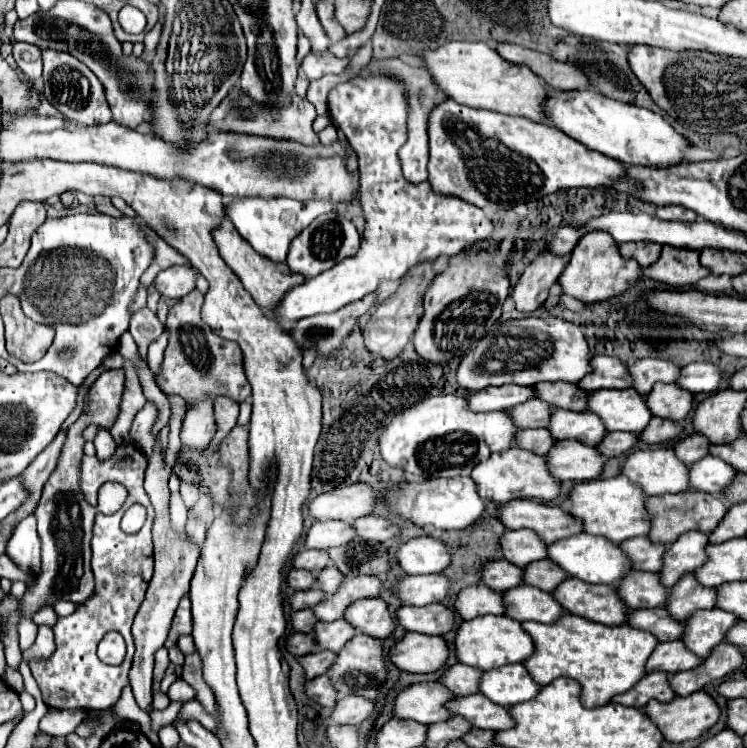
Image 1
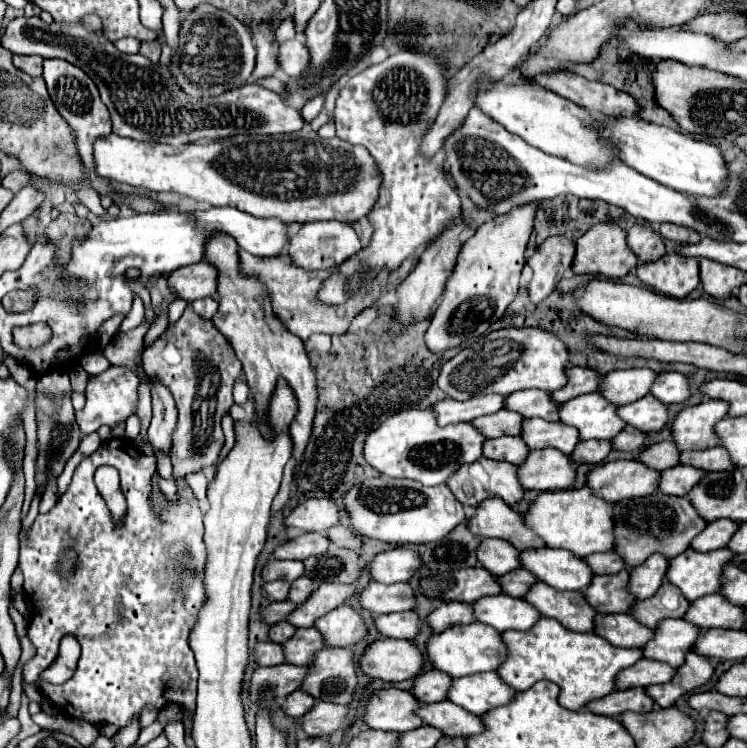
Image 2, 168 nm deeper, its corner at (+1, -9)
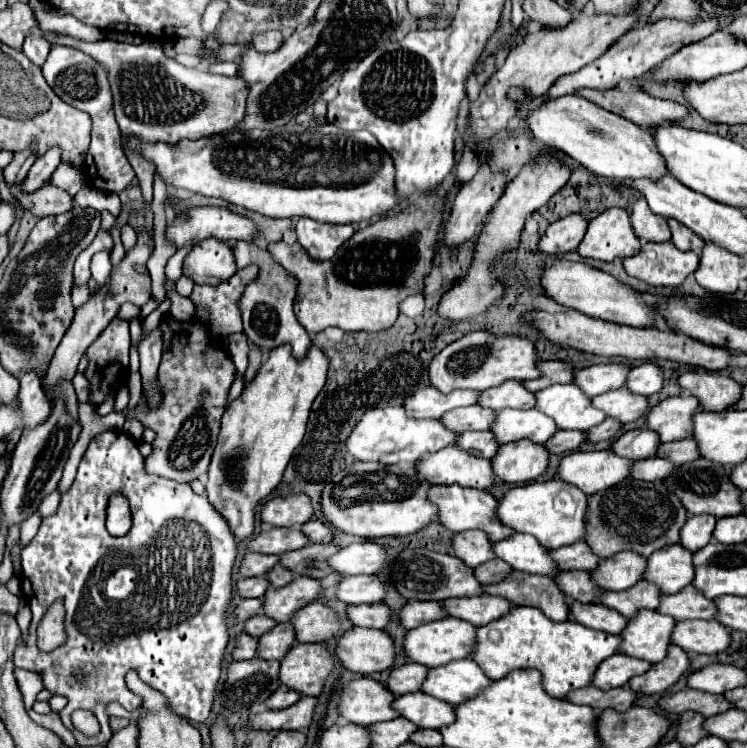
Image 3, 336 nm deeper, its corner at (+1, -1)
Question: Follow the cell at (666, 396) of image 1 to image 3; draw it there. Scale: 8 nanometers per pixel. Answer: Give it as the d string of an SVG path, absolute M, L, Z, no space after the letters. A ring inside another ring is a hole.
M621 387L615 391L607 391L599 397L593 397L595 407L605 411L609 417L619 419L621 423L631 423L645 417L651 411L649 399L645 395L631 393L629 389Z

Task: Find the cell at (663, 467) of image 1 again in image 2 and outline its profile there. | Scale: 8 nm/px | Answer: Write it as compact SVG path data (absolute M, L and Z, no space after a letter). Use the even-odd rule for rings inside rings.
M609 461L605 465L595 465L585 477L591 493L609 503L651 495L657 491L659 483L659 471L639 461Z

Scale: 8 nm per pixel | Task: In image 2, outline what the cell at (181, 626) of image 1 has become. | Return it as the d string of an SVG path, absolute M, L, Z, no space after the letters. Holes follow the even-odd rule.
M113 437L111 441L103 441L99 445L99 449L95 453L91 453L89 457L85 457L79 467L75 469L73 473L73 481L69 485L69 489L65 491L65 495L57 501L57 505L45 513L45 515L39 515L33 523L33 527L27 531L27 533L21 533L21 553L19 553L19 569L23 571L23 577L25 577L25 583L23 583L23 591L29 591L29 579L33 579L33 597L27 597L29 605L31 605L31 623L29 621L27 636L30 641L33 641L33 645L37 647L37 655L25 665L25 681L31 681L31 683L37 683L39 681L39 673L45 671L55 659L57 659L57 653L59 653L59 641L65 637L65 635L75 635L77 641L81 643L81 659L79 659L79 667L75 671L75 675L65 681L63 685L49 685L49 683L39 683L39 687L43 689L41 693L47 695L51 701L55 701L59 705L59 709L63 713L69 713L69 707L71 707L71 717L75 719L83 719L91 725L95 723L115 723L119 727L125 727L129 725L135 717L141 715L141 711L151 705L155 709L163 709L165 705L169 703L179 703L185 711L189 711L191 715L195 713L195 695L197 695L197 667L195 667L195 657L193 657L193 651L189 647L189 633L191 633L191 627L195 627L195 619L197 619L197 613L201 611L203 607L203 599L205 599L205 591L203 591L203 569L205 569L205 561L207 561L207 549L205 549L205 543L203 543L203 513L199 509L199 501L193 497L193 499L183 499L179 495L179 491L173 495L173 497L167 497L167 509L159 509L151 503L151 475L157 471L157 465L155 465L155 457L147 457L137 445L135 441L131 439L117 439ZM101 465L113 465L117 471L121 471L121 489L125 493L125 499L127 499L127 515L123 519L123 523L119 527L113 525L113 519L111 519L111 513L103 501L103 497L99 495L95 483L93 483L93 473L97 471L97 467ZM65 549L75 549L77 553L77 565L75 565L75 571L73 575L69 577L61 577L59 575L59 563L61 563L61 557L65 553Z

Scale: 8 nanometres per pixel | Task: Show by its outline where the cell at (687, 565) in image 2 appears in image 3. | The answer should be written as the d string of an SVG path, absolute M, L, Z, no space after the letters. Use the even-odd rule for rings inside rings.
M681 543L663 547L647 559L645 581L655 583L667 595L679 593L681 589L691 585L693 579L695 579L693 553L687 551Z

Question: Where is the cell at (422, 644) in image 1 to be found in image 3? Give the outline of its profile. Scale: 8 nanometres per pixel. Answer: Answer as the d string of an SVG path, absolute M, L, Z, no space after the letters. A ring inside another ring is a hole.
M353 627L345 631L335 649L345 669L371 675L395 665L393 637L381 629Z

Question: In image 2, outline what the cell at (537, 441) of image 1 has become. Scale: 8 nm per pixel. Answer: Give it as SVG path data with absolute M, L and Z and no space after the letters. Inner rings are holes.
M497 437L497 439L487 439L483 445L483 457L495 459L495 461L507 461L513 465L519 465L525 461L529 449L519 437Z

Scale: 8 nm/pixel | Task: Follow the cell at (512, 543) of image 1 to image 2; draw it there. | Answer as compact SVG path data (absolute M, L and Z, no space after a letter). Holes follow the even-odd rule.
M483 539L475 555L483 569L491 571L495 577L519 567L519 551L503 539Z

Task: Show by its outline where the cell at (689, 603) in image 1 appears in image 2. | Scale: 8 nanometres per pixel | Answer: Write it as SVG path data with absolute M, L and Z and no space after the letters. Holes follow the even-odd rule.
M663 583L659 587L659 591L651 597L651 599L643 599L643 601L635 601L635 611L631 611L631 615L635 619L639 619L645 627L651 627L655 629L657 623L661 619L667 619L667 617L683 617L685 611L689 607L689 601L681 595L681 591L669 583ZM663 597L677 597L677 609L667 609Z

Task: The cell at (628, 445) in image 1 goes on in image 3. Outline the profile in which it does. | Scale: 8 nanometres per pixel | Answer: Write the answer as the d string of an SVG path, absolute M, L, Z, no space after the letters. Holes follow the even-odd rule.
M559 431L555 433L555 439L551 439L551 443L545 443L545 447L551 453L571 453L577 451L583 443L587 443L587 433L583 431Z

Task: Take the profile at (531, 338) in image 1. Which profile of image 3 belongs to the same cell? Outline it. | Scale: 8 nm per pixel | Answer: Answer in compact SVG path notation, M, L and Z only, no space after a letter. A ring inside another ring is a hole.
M471 331L433 357L429 367L429 379L431 385L441 393L451 393L453 389L485 391L509 379L539 379L541 371L537 365L539 357L533 339L521 335L495 335L491 331Z

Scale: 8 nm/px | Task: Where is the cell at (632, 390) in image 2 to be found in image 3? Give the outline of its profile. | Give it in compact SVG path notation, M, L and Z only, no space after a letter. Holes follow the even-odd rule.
M623 363L593 365L583 371L577 371L573 383L579 385L583 393L587 393L589 397L597 397L601 393L623 387L629 371L631 371L631 365L623 365Z

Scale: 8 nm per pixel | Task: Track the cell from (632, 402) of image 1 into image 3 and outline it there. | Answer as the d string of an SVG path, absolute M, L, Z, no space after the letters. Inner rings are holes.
M575 383L547 387L547 391L539 391L535 397L539 399L537 409L549 415L559 429L589 431L607 419L607 415L593 407L591 399L579 391Z

